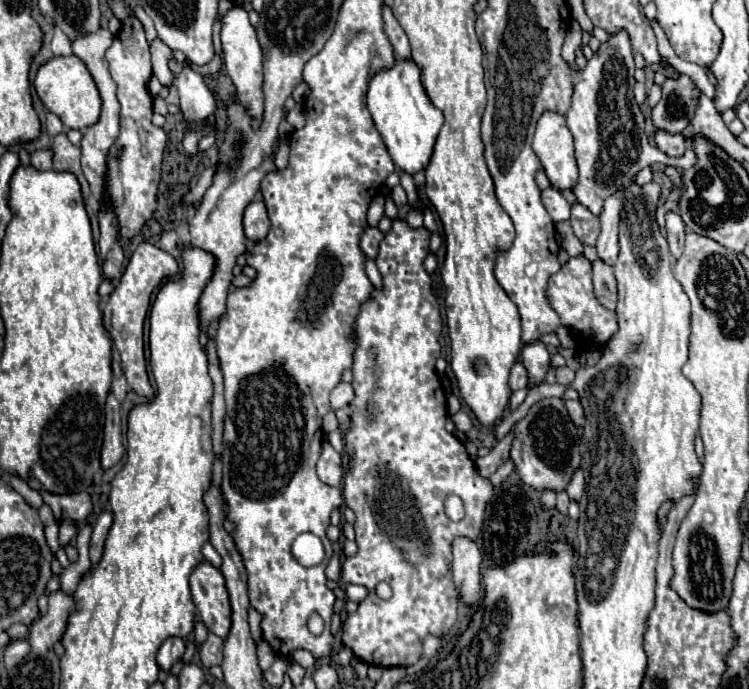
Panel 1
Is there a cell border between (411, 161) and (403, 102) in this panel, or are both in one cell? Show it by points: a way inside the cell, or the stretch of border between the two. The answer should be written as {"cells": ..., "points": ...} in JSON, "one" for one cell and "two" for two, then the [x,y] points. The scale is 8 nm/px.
{"cells":"one","points":[[409,131]]}

